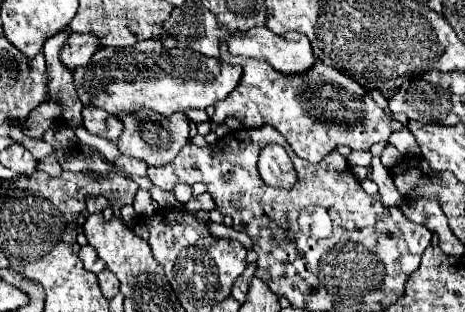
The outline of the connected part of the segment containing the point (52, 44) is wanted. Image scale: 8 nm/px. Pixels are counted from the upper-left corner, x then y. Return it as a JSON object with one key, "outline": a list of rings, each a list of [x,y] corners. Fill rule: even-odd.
{"outline":[[[69,30],[59,32],[57,36],[51,36],[43,46],[43,54],[45,54],[45,62],[47,62],[47,74],[49,74],[47,88],[49,88],[49,100],[57,100],[63,108],[63,112],[61,112],[63,124],[77,128],[83,124],[81,122],[83,104],[75,92],[71,72],[67,68],[61,68],[61,64],[57,60],[57,52],[59,52],[61,44],[65,42],[65,38],[69,38]]]}

